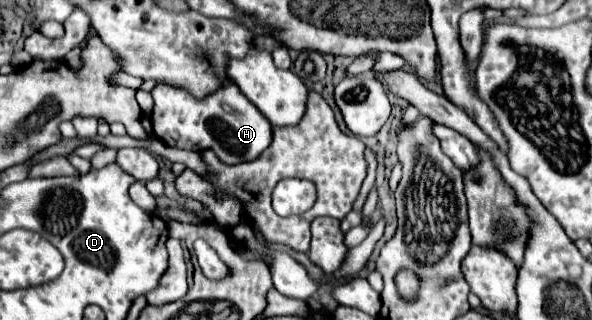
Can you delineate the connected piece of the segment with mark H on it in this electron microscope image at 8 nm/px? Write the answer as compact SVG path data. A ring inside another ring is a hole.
M227 84L223 92L207 96L207 100L195 100L189 92L171 86L155 86L151 90L153 134L171 148L181 150L213 150L223 164L241 164L255 160L273 142L273 126L267 118L239 92L237 84Z

